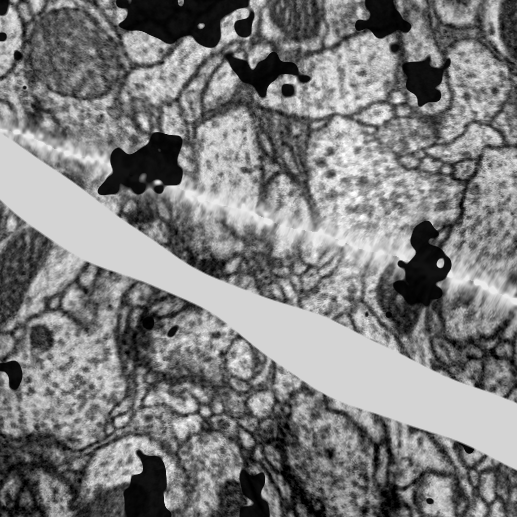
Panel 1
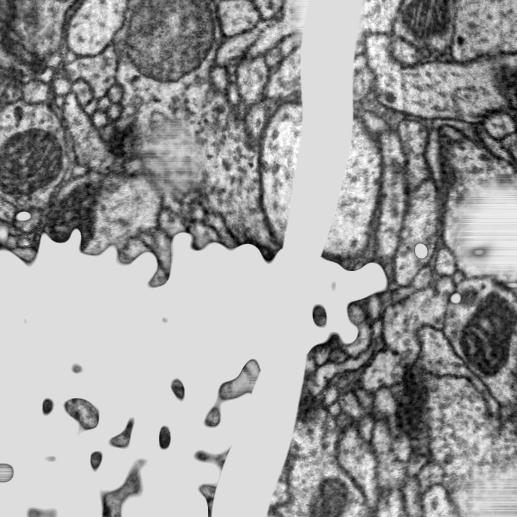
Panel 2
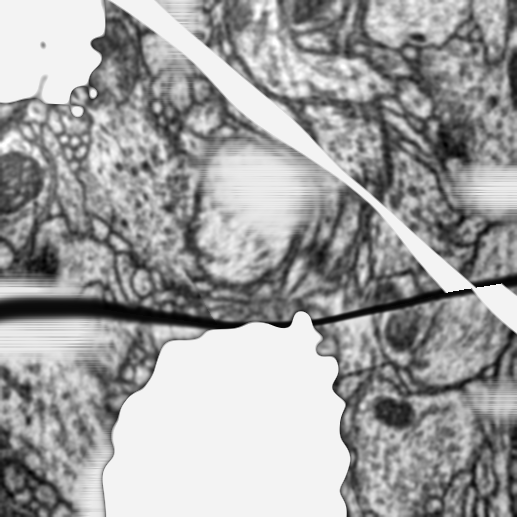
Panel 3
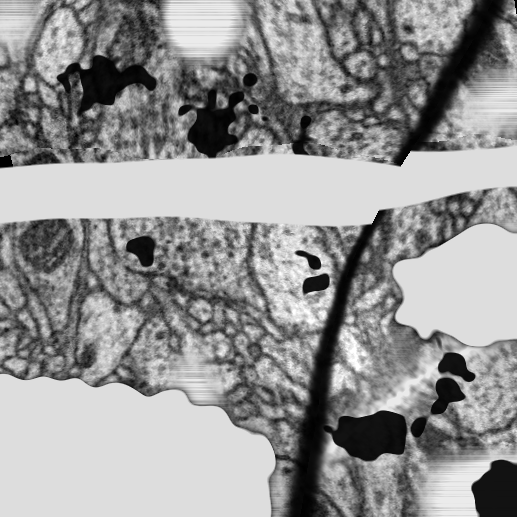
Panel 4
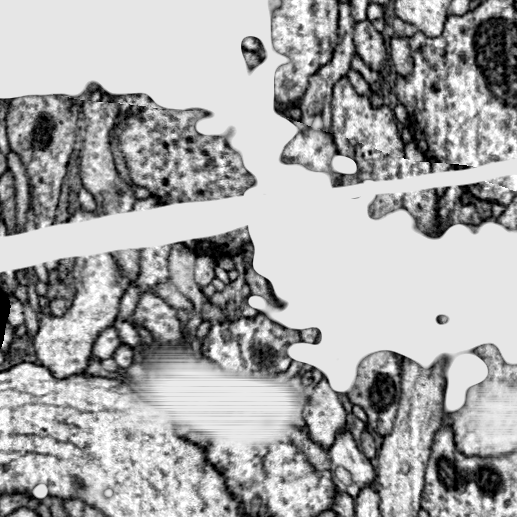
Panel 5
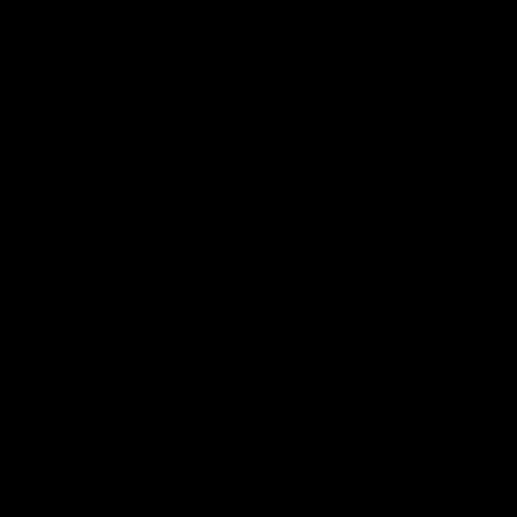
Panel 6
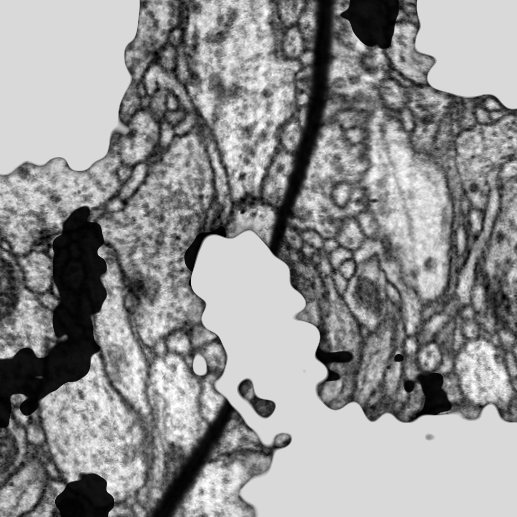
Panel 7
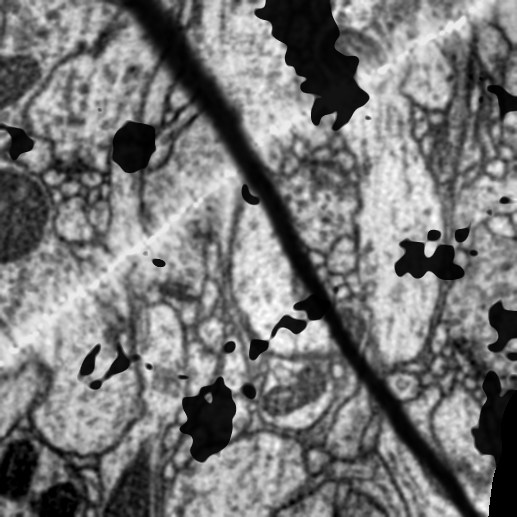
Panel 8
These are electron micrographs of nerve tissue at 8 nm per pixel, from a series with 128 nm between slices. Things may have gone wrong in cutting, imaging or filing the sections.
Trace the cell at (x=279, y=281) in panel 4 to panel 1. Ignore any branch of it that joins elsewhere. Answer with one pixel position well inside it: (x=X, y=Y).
(x=229, y=178)

